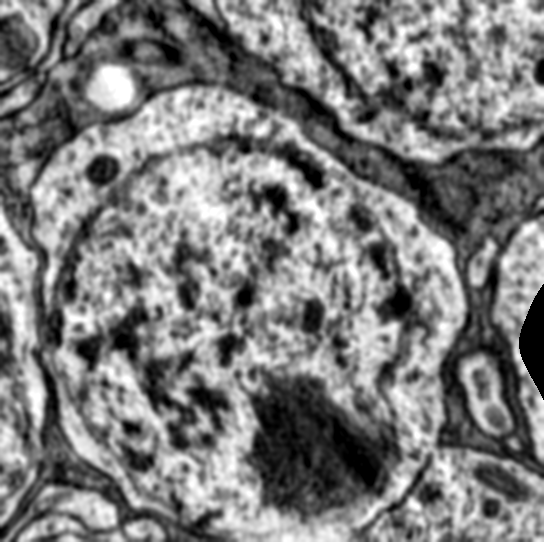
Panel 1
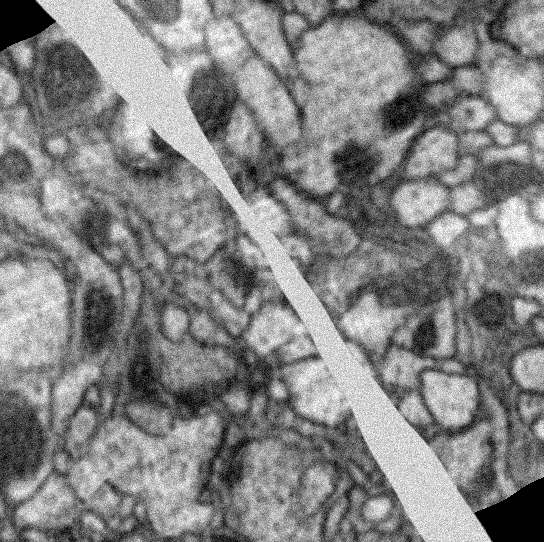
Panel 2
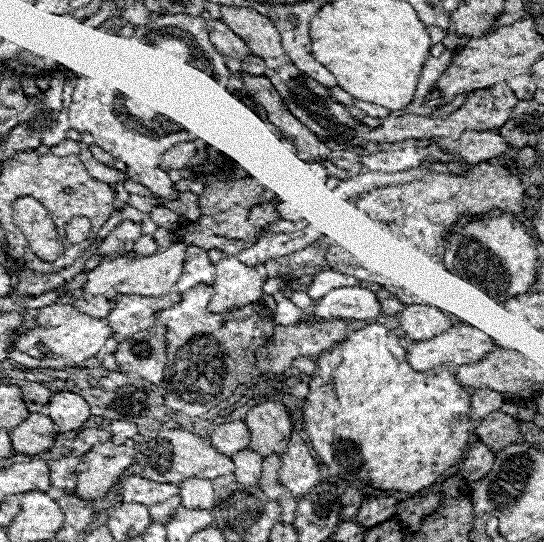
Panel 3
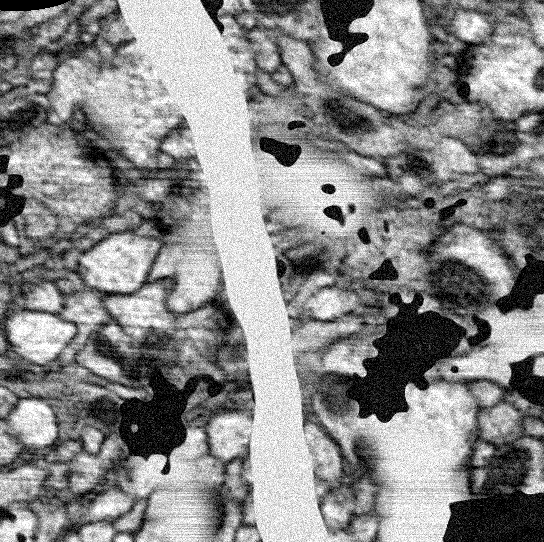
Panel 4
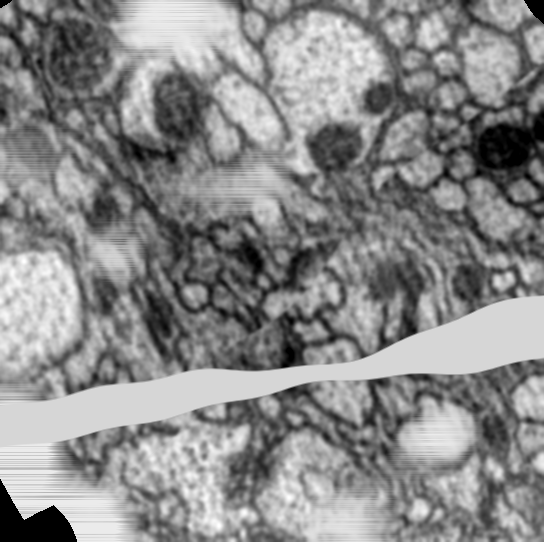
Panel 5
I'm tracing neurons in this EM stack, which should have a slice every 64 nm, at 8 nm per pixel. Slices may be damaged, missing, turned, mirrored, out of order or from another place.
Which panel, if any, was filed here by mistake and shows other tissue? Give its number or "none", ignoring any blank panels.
1

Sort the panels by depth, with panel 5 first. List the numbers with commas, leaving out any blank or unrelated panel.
5, 4, 2, 3

